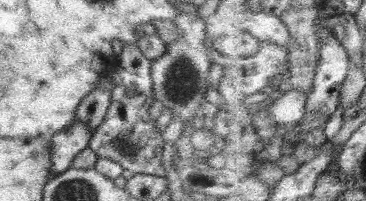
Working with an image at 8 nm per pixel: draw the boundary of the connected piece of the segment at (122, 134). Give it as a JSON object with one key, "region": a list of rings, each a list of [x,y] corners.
{"region":[[[123,42],[122,53],[118,55],[118,76],[120,83],[114,84],[111,90],[111,101],[102,124],[91,136],[88,143],[90,149],[99,158],[107,158],[117,162],[126,170],[135,173],[153,174],[167,180],[162,166],[162,149],[164,140],[156,127],[155,120],[150,117],[150,106],[155,101],[153,82],[151,79],[151,60],[140,52],[133,44]]]}

